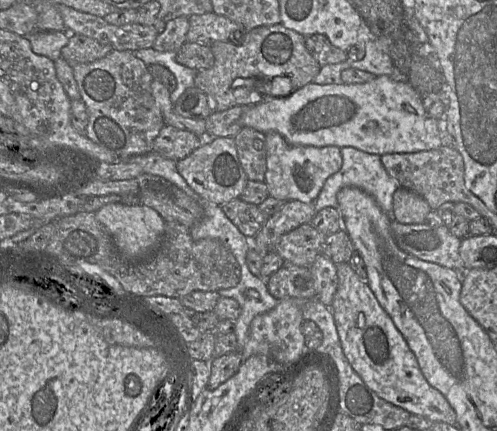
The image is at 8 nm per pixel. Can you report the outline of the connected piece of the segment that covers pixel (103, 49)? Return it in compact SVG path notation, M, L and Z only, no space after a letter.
M74 34L61 50L61 56L73 67L81 63L91 63L105 57L113 48L107 44L81 35Z

